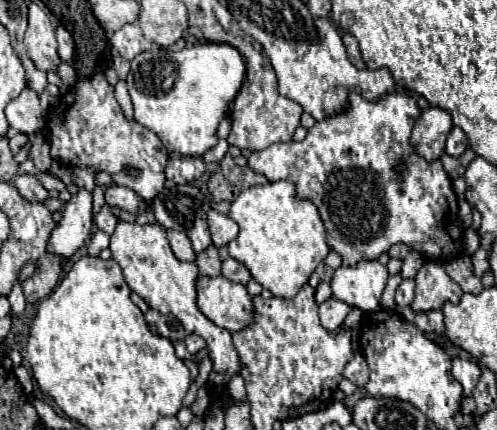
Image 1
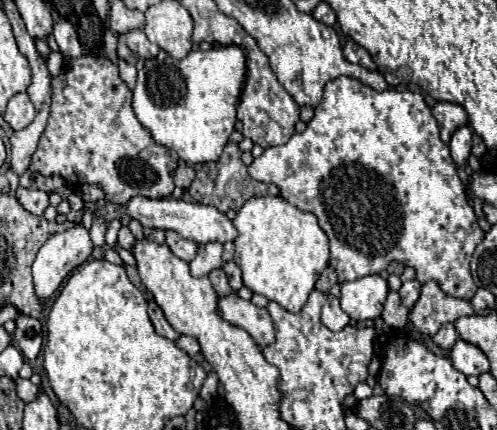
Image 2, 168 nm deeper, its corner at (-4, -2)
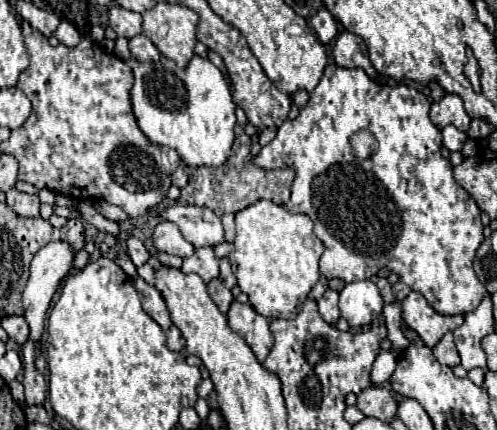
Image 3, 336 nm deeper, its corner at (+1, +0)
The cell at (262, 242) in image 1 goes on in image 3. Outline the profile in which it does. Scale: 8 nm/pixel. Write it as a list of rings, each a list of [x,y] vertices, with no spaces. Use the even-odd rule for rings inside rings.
[[[261,199],[235,215],[235,227],[235,251],[229,255],[229,261],[237,277],[239,289],[249,297],[253,309],[267,319],[295,317],[303,307],[303,301],[307,299],[311,287],[319,281],[319,257],[323,253],[323,243],[313,235],[313,221],[305,213],[289,213],[283,205]]]

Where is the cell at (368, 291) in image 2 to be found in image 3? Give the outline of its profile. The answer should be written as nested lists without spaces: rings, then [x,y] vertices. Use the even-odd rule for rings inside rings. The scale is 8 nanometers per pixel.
[[[371,279],[347,283],[339,293],[339,309],[341,317],[351,327],[361,327],[371,323],[383,309],[383,299],[379,295],[377,285]]]

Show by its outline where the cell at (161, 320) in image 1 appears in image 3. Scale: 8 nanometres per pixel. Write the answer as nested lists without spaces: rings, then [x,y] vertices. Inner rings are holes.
[[[135,277],[133,283],[135,283],[135,289],[137,289],[139,297],[141,297],[145,313],[151,315],[161,325],[163,331],[167,331],[171,327],[171,319],[169,319],[169,311],[165,307],[165,301],[163,301],[161,293],[153,285],[147,285],[141,277]]]

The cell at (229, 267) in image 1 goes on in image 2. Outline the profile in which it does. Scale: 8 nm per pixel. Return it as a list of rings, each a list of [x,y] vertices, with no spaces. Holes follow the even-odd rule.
[[[228,261],[228,263],[224,263],[222,269],[224,269],[226,275],[228,275],[230,287],[232,287],[234,291],[238,291],[238,289],[242,287],[242,273],[240,273],[240,269],[236,267],[236,263],[234,263],[234,261]]]

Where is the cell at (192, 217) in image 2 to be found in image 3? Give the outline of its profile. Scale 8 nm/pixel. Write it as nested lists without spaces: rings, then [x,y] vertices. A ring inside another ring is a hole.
[[[175,203],[165,207],[159,213],[161,219],[171,221],[179,227],[183,237],[197,249],[205,245],[219,245],[225,241],[225,229],[221,225],[221,219],[207,207],[195,207],[195,205],[183,205]]]

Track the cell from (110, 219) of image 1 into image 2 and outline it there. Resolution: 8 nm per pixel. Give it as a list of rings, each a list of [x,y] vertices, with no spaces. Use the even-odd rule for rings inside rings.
[[[122,227],[122,229],[118,231],[118,245],[124,247],[124,249],[128,249],[128,251],[132,251],[132,249],[134,249],[134,243],[136,243],[136,239],[134,239],[134,235],[130,233],[130,229],[128,229],[128,227]]]

